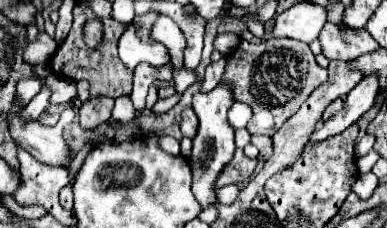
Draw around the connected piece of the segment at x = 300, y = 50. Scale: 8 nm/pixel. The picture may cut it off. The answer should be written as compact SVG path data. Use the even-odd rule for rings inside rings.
M268 39L264 43L248 43L240 41L238 49L226 61L224 75L220 83L230 85L234 93L234 101L246 103L252 107L252 119L248 121L246 129L252 135L268 135L276 133L280 125L290 119L304 99L326 81L326 69L318 67L314 55L308 45L302 41L288 41L288 39Z

